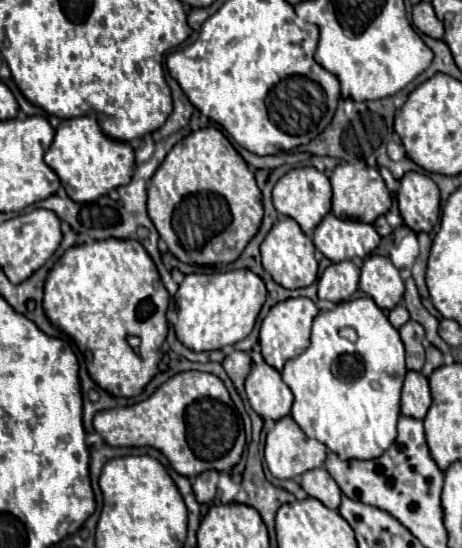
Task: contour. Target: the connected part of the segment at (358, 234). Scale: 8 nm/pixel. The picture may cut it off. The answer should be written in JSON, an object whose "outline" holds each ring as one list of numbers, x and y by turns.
{"outline":[[327,214,313,232,315,248,331,262,343,262,369,256,379,246,381,236,371,224,355,220,339,220]]}

